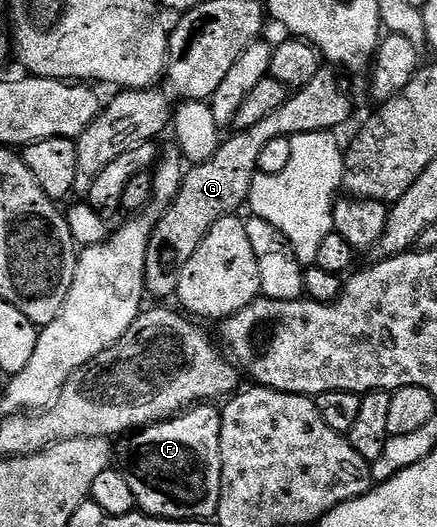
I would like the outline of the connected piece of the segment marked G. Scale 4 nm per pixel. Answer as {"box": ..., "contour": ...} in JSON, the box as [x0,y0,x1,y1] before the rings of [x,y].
{"box":[144,68,352,298],"contour":[[[321,68],[318,76],[310,80],[310,84],[301,90],[289,93],[286,104],[278,108],[266,120],[254,124],[254,128],[236,130],[221,141],[218,152],[210,156],[210,160],[197,162],[185,173],[176,198],[157,217],[156,227],[152,229],[150,244],[146,252],[146,272],[144,288],[149,295],[156,298],[176,298],[178,280],[182,276],[182,268],[186,268],[186,260],[198,252],[198,244],[206,240],[206,232],[214,228],[214,224],[222,217],[232,216],[236,210],[248,201],[248,193],[252,187],[252,178],[257,174],[258,156],[262,156],[262,148],[270,144],[270,140],[288,138],[293,134],[306,132],[339,131],[339,126],[348,122],[352,114],[352,98],[344,87],[344,82],[332,68]]]}

